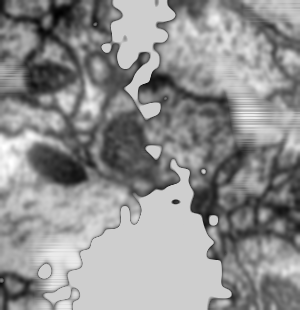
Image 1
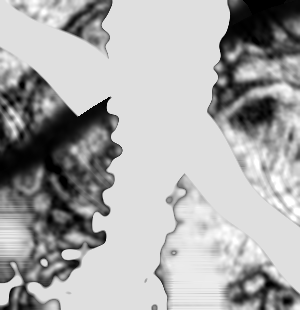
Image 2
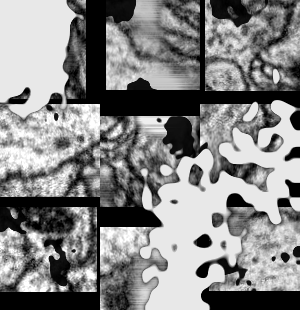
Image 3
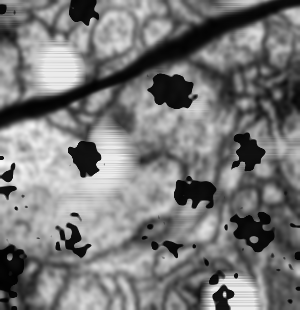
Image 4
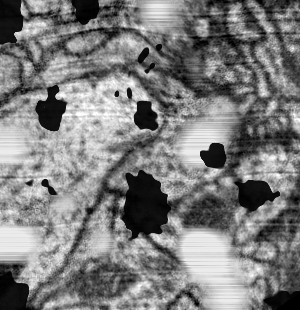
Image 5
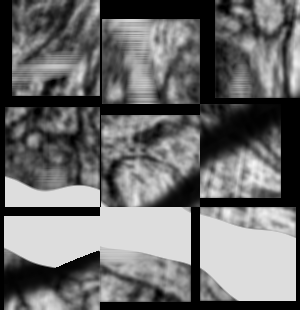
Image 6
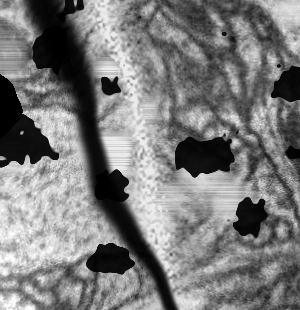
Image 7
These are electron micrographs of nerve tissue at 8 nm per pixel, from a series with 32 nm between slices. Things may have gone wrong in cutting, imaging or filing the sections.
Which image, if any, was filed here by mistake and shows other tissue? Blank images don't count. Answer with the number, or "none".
none

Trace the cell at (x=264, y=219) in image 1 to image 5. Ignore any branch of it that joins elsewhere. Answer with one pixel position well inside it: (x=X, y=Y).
(x=200, y=27)

